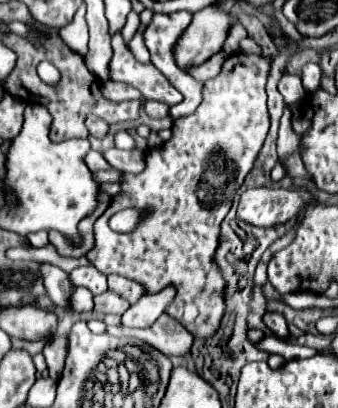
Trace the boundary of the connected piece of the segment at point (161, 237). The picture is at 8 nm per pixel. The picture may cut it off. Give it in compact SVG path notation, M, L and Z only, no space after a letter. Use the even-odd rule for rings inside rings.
M238 53L226 59L222 71L204 83L204 101L200 107L184 117L182 121L174 121L172 125L172 139L166 141L158 149L150 149L146 155L146 169L140 175L124 175L122 195L114 197L106 213L96 221L96 245L86 255L90 263L104 275L118 273L136 283L140 283L146 291L158 293L164 287L174 287L176 297L164 309L166 315L180 321L194 337L210 337L220 327L220 319L226 313L226 281L216 265L216 249L220 237L220 223L224 221L226 213L232 207L232 197L242 185L244 177L252 169L262 143L266 139L270 119L266 107L266 79L270 71L270 61L262 55L246 55ZM120 209L144 209L148 215L138 223L138 227L130 233L116 233L110 231L108 219Z

